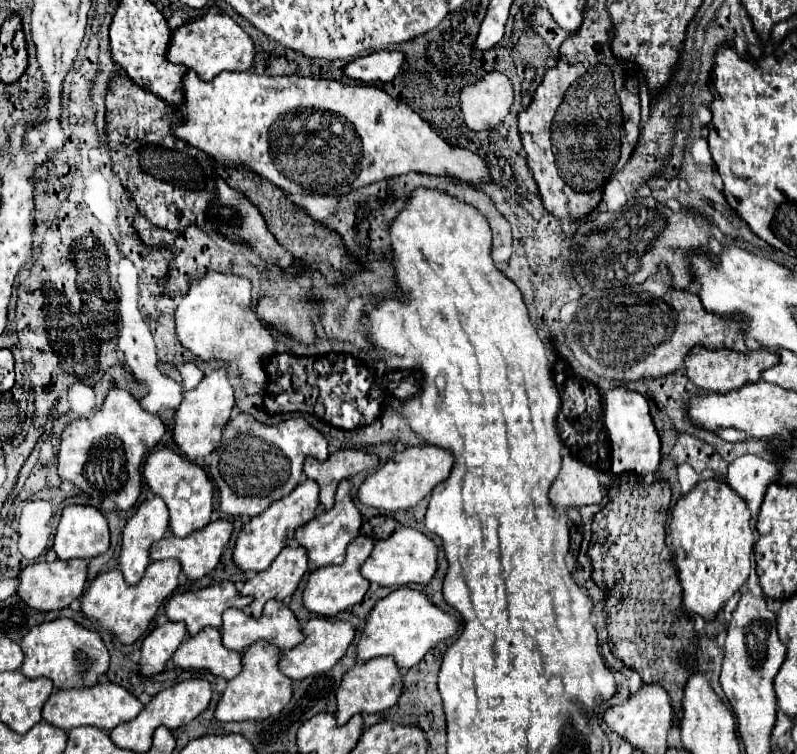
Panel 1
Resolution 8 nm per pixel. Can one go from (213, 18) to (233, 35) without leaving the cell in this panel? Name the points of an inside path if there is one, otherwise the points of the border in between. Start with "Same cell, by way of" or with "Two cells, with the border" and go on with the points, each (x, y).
Same cell, by way of (223, 27)

